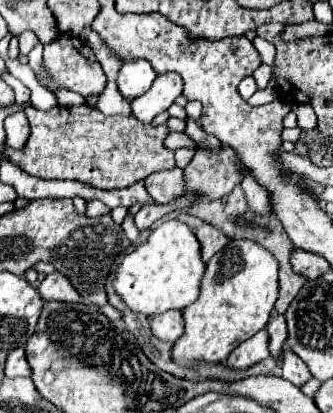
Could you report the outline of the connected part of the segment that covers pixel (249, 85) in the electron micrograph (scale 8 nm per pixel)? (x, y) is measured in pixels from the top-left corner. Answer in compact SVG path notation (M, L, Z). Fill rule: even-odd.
M245 77L245 79L239 83L239 95L241 95L243 99L249 99L255 91L257 91L257 83L255 83L253 77Z

